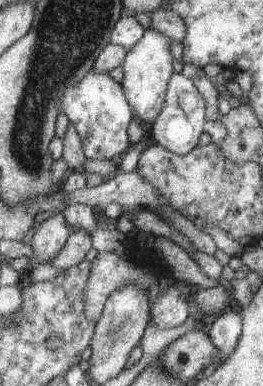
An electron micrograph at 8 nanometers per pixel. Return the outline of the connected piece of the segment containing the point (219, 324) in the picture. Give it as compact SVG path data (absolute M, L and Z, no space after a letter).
M237 308L210 319L206 330L219 349L219 357L213 365L217 369L233 355L244 328L242 314Z

